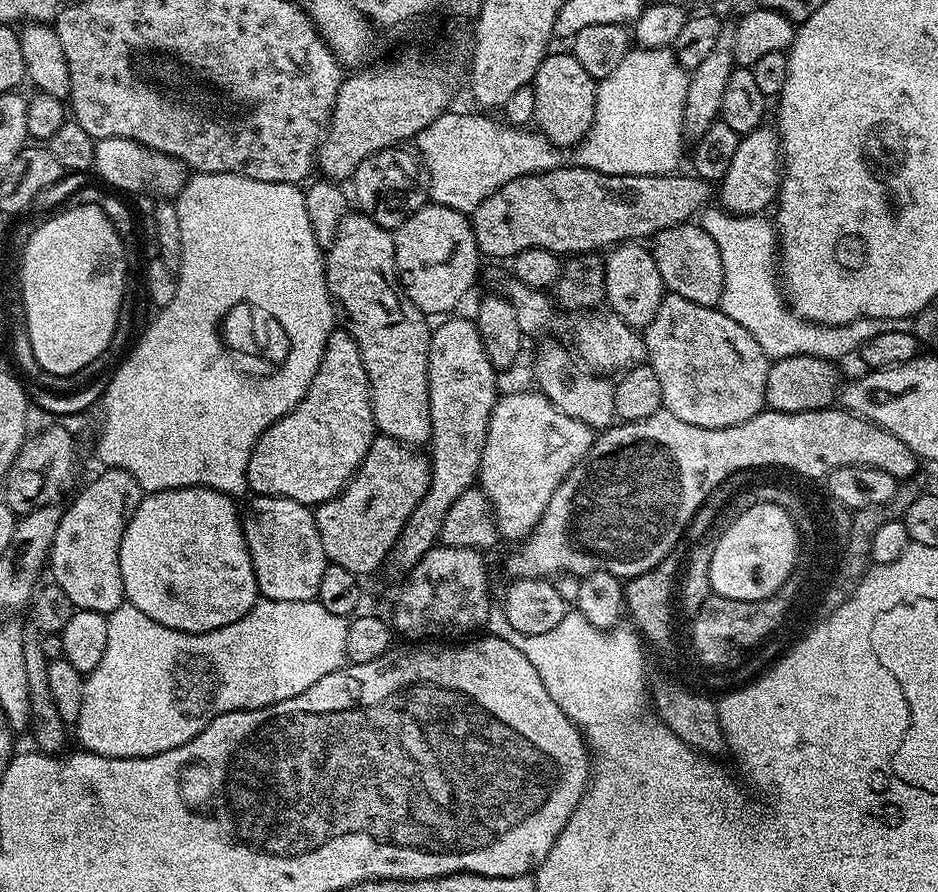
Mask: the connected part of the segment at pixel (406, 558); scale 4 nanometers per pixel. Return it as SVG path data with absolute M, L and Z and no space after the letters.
M456 314L451 318L441 319L437 324L440 325L438 325L437 328L435 325L435 327L431 329L428 338L428 393L430 394L430 422L432 423L432 439L430 441L430 449L432 448L432 452L430 451L430 463L432 465L432 477L430 478L430 486L426 490L422 502L418 502L418 506L414 506L410 518L404 524L402 534L396 540L396 545L392 547L390 564L393 564L401 574L407 573L431 548L437 547L442 521L446 518L446 513L450 510L450 506L454 506L454 502L458 502L458 497L477 483L480 474L480 463L482 462L482 450L486 446L486 434L488 433L490 414L494 410L498 399L498 391L496 392L496 376L498 376L498 369L490 362L490 358L486 358L486 346L482 346L482 338L476 329L475 319L468 318L468 320L463 320L460 314Z

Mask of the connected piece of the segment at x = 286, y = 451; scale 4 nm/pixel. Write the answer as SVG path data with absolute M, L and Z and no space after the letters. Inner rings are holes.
M337 326L333 328L330 338L326 342L326 350L322 354L322 362L318 366L318 374L314 374L314 378L306 390L306 394L300 399L298 406L294 406L294 410L290 410L285 416L278 418L278 422L274 422L264 431L262 438L258 438L258 442L250 454L250 462L248 463L248 487L258 496L281 496L282 498L290 498L294 502L309 506L326 502L330 498L337 496L348 485L349 480L352 479L355 472L360 469L360 463L366 458L366 454L370 450L377 432L378 429L372 417L372 399L370 398L370 390L368 389L368 379L366 378L366 370L362 366L362 354L358 350L358 342L354 342L354 338L345 328Z

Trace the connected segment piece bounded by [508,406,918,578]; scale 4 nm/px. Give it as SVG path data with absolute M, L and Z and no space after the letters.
M843 406L819 408L818 410L810 410L809 412L773 412L771 410L765 410L738 426L726 426L725 428L694 426L690 422L682 422L682 418L678 418L674 414L659 410L641 420L613 423L611 426L603 429L593 439L590 450L585 456L581 456L580 461L572 467L570 474L562 482L562 486L558 486L558 490L554 490L554 498L550 498L550 506L546 506L546 510L542 514L538 526L528 535L528 539L523 541L522 546L517 547L520 549L509 558L509 577L556 578L561 574L571 574L579 578L581 576L588 576L592 572L609 572L621 578L631 578L642 574L646 570L654 567L658 561L666 559L673 549L675 549L672 547L675 544L677 547L681 543L684 529L693 519L696 511L704 506L705 501L712 492L716 491L716 487L722 481L727 480L728 477L733 477L736 472L747 472L749 470L755 470L754 468L789 468L790 471L797 472L800 476L820 476L820 478L826 478L836 468L862 466L863 468L886 470L886 474L893 476L897 482L903 482L917 475L918 468L916 468L916 464L918 465L918 458L912 453L910 446L906 446L906 442L902 442L902 438L894 438L894 434L890 434L890 430L878 426L875 422L866 419L864 416L857 416L856 413L849 412Z

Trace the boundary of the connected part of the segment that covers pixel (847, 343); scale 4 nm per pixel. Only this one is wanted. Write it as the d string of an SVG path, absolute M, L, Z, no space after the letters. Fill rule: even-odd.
M719 206L709 207L703 216L702 227L722 254L724 289L718 307L762 346L769 361L809 356L840 362L843 356L855 357L861 346L878 334L912 331L909 318L858 318L845 324L815 324L802 319L788 307L778 279L778 237L773 221L764 214L733 216Z

